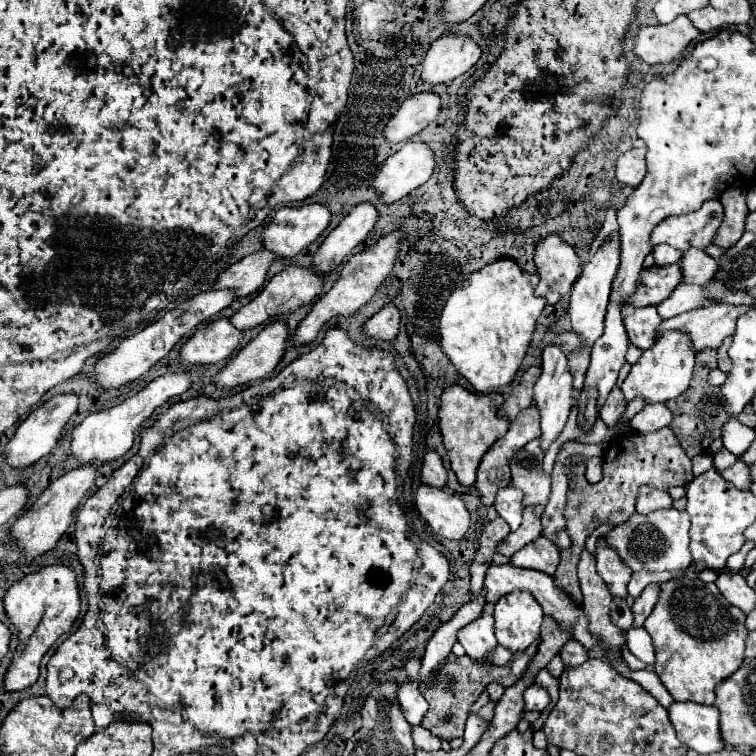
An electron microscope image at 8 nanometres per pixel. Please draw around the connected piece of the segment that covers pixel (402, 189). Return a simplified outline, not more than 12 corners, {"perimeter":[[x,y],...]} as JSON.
{"perimeter":[[407,142],[371,184],[383,204],[423,186],[435,154]]}

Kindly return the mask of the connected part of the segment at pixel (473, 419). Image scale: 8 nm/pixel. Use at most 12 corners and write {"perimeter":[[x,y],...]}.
{"perimeter":[[461,386],[441,394],[451,470],[473,486],[483,454],[509,430],[503,396]]}

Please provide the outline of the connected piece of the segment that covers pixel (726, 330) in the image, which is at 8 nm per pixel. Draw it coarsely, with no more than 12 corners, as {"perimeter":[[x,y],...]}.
{"perimeter":[[711,304],[663,320],[681,330],[695,352],[717,350],[733,322],[751,306]]}

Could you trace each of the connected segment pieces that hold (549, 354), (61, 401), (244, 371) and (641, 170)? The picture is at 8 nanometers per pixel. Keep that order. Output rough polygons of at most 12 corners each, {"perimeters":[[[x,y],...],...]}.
{"perimeters":[[[543,350],[535,406],[541,448],[549,450],[571,412],[575,390],[567,358]],[[59,394],[17,426],[3,450],[27,468],[55,448],[77,412],[75,394]],[[265,326],[213,376],[221,390],[269,376],[289,330]],[[631,148],[619,156],[619,182],[639,186],[645,178],[645,148]]]}

